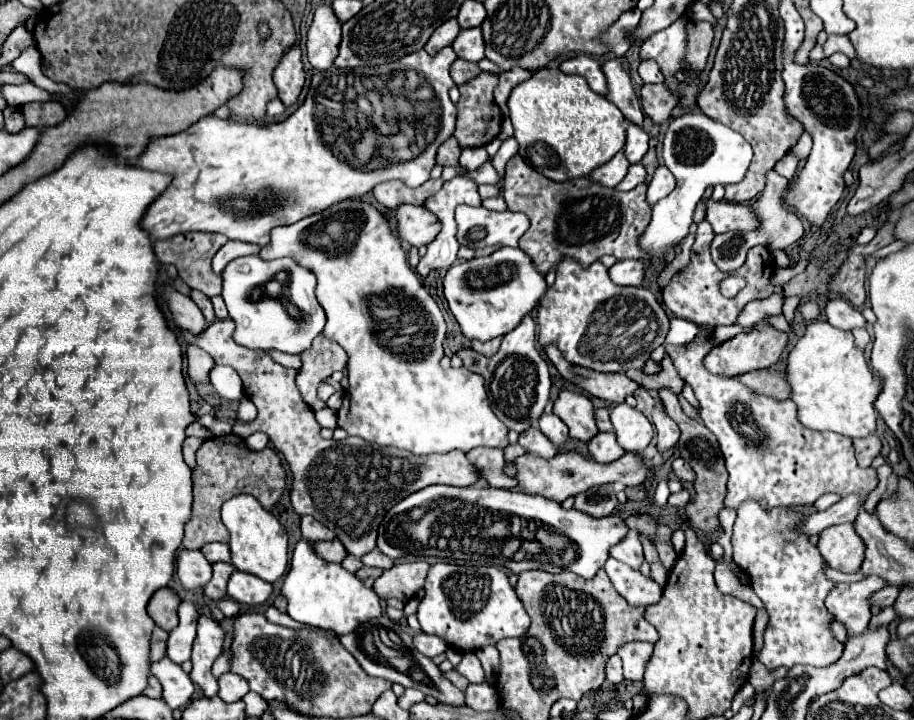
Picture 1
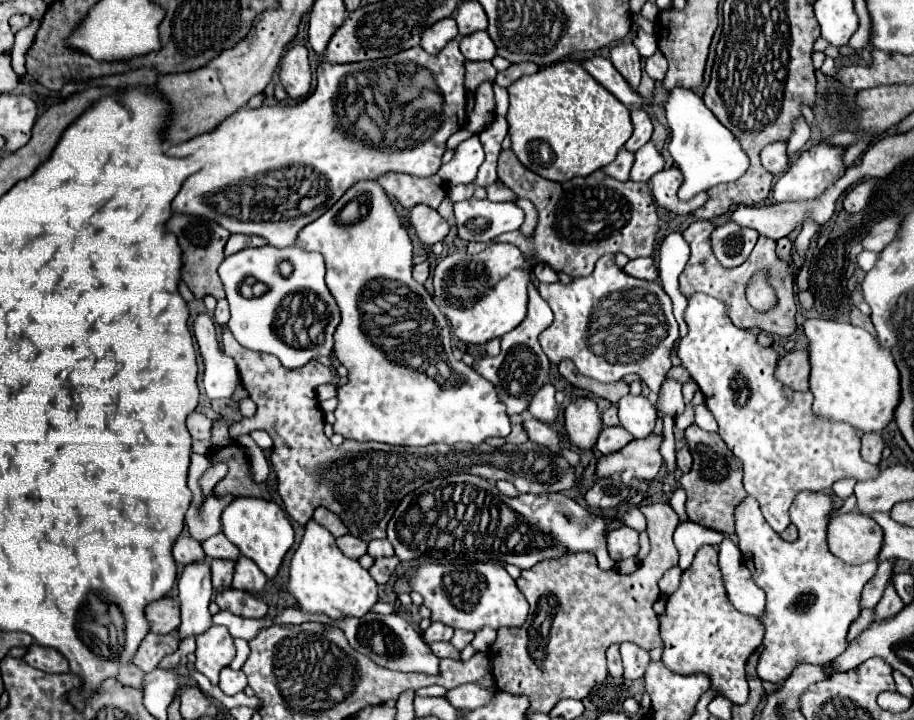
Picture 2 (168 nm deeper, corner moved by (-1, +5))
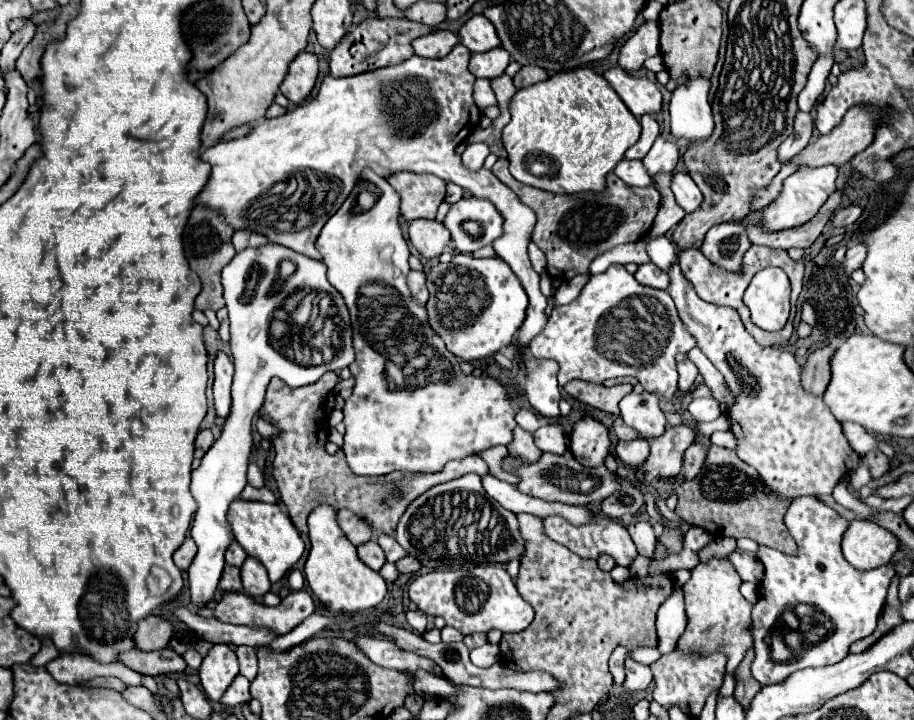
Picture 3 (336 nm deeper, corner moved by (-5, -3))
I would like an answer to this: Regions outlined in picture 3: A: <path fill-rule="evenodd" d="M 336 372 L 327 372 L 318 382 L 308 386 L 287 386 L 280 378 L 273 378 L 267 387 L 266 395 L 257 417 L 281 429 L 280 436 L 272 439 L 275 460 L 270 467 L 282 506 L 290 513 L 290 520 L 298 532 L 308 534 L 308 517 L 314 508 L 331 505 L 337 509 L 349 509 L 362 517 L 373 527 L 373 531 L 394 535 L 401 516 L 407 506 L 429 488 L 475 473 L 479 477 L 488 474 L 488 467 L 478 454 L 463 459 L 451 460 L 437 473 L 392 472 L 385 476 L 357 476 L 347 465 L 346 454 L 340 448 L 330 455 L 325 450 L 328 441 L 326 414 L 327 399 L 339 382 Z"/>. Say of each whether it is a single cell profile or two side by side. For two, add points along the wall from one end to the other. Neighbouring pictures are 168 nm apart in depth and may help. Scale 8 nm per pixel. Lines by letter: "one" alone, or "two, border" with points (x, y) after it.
A: one

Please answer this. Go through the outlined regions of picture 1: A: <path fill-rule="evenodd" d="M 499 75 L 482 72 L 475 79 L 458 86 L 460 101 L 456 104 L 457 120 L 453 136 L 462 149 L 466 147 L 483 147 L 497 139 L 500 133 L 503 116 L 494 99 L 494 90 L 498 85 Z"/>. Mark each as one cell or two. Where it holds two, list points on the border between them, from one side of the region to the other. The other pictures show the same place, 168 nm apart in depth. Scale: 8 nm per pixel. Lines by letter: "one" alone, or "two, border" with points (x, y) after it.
A: one

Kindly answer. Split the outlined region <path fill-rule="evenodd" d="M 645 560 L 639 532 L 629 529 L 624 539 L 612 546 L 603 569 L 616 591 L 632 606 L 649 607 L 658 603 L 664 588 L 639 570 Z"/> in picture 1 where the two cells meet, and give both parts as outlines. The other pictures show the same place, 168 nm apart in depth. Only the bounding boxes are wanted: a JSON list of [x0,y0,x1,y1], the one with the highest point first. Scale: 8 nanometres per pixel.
[[609,529,645,570],[603,556,664,607]]

